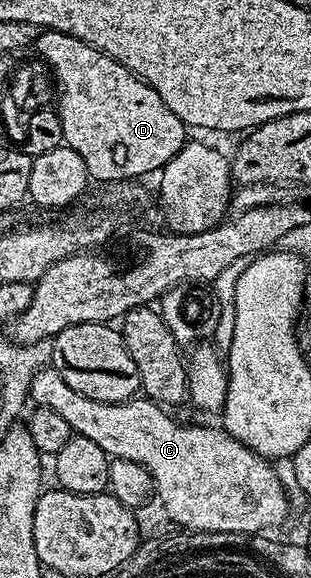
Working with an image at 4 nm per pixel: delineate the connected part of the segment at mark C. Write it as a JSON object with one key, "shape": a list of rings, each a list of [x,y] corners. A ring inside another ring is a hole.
{"shape":[[[46,368],[38,372],[35,380],[31,380],[31,388],[29,396],[34,407],[42,406],[43,408],[51,408],[51,412],[56,412],[58,416],[63,416],[63,420],[67,420],[67,424],[72,428],[74,435],[78,438],[86,438],[95,444],[99,444],[99,448],[103,448],[103,452],[110,458],[122,458],[123,460],[135,460],[135,464],[139,464],[143,468],[147,468],[147,472],[153,478],[153,488],[156,497],[161,497],[161,502],[165,505],[165,510],[169,513],[169,518],[173,522],[178,522],[181,526],[186,526],[189,530],[206,530],[209,534],[257,534],[260,530],[269,530],[272,526],[277,526],[289,514],[289,498],[285,495],[285,490],[281,487],[281,478],[273,471],[274,463],[270,459],[263,458],[256,454],[251,448],[247,448],[239,440],[235,440],[224,430],[213,426],[184,426],[181,422],[176,422],[172,418],[168,409],[162,408],[158,403],[152,402],[150,398],[144,396],[134,396],[127,402],[100,402],[99,400],[91,400],[91,396],[83,396],[83,392],[75,392],[75,388],[71,388],[71,384],[67,384],[67,380],[63,380],[63,376],[59,376],[59,372],[52,368]]]}

